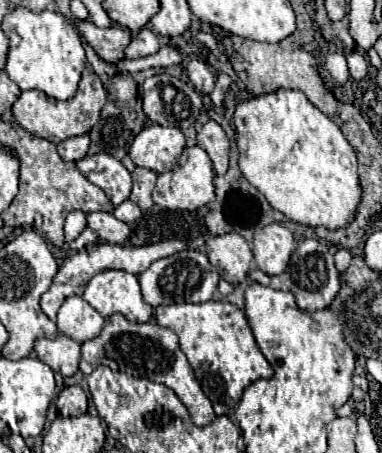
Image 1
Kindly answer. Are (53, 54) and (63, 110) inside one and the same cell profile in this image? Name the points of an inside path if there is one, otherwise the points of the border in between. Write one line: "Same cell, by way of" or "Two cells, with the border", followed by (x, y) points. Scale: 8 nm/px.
Two cells, with the border (21, 91), (43, 91), (48, 97), (56, 101), (67, 101), (76, 96), (83, 72), (88, 69)

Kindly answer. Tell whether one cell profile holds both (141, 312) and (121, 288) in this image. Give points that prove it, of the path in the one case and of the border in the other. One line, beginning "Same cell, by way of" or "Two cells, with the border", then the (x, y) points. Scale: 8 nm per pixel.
Same cell, by way of (130, 301)

